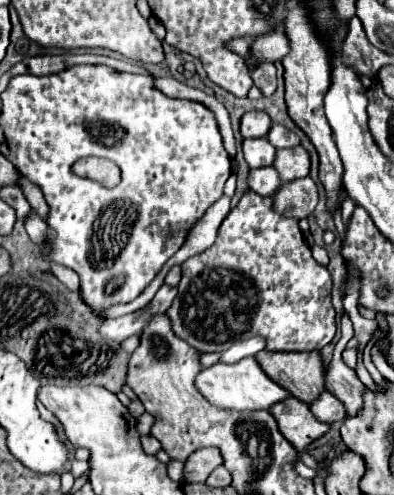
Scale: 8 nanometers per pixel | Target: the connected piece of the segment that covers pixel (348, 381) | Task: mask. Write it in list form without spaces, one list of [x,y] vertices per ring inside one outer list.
[[[343,312],[340,320],[341,338],[334,347],[334,359],[326,369],[326,389],[336,395],[348,409],[348,417],[358,415],[364,403],[364,385],[360,383],[356,371],[344,365],[342,352],[352,339],[354,331],[347,312]]]

